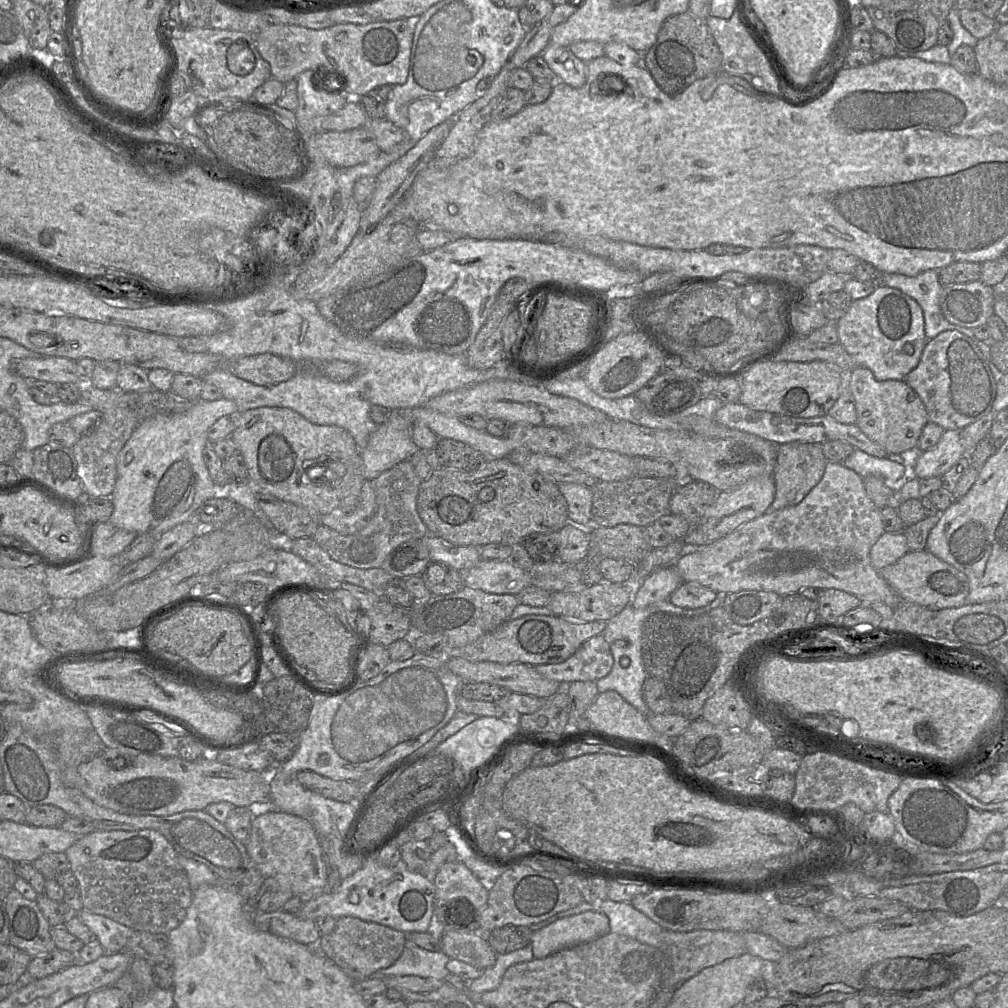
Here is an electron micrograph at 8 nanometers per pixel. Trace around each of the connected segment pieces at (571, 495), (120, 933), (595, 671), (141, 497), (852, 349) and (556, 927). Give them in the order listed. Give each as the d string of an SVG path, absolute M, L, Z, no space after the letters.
M560 483L558 488L567 503L568 521L589 528L592 507L591 488L577 483Z
M81 910L77 916L97 936L105 953L113 954L124 951L128 940L135 932L106 916Z
M602 635L585 641L567 660L557 664L539 664L534 669L556 682L596 681L605 677L613 666L609 644Z
M198 399L184 413L156 416L141 421L117 456L117 479L110 496L114 510L109 522L138 535L143 533L160 535L180 523L195 520L195 511L199 506L206 499L216 497L222 492L211 480L204 461L204 451L208 446L208 430L219 418L236 414L237 405L232 400Z
M876 286L865 298L852 300L847 312L835 322L839 343L851 355L857 366L868 368L878 381L904 380L918 365L927 343L924 317L919 304L896 288Z
M597 909L564 917L531 935L533 957L540 959L610 932L608 917Z

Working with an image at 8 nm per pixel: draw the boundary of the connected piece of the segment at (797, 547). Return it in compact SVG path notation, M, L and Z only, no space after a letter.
M828 462L824 474L819 483L807 494L807 496L797 505L786 507L776 511L767 511L760 517L749 521L728 535L705 546L700 546L690 553L684 553L671 565L680 575L683 582L697 582L718 595L727 595L742 590L771 591L780 596L796 594L802 588L815 588L819 590L836 589L856 596L861 605L871 605L882 602L892 609L895 609L900 603L900 597L884 581L880 573L873 568L870 561L871 547L876 543L880 536L885 533L884 524L881 517L881 509L878 508L866 493L863 478L856 472L844 467L842 464Z

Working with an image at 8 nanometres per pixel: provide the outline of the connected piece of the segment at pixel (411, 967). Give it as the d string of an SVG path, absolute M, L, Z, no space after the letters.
M406 940L398 960L391 966L372 973L367 979L382 979L387 975L443 980L449 974L446 969L449 960L450 958L441 951L427 951Z

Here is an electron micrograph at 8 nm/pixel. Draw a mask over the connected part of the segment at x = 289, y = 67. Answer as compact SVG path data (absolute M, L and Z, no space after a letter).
M416 19L376 21L368 24L342 23L324 29L310 29L298 25L271 24L256 37L256 47L271 69L271 78L282 83L296 78L305 70L313 70L316 76L334 84L343 84L348 97L361 98L381 85L401 85L408 77L410 54Z

